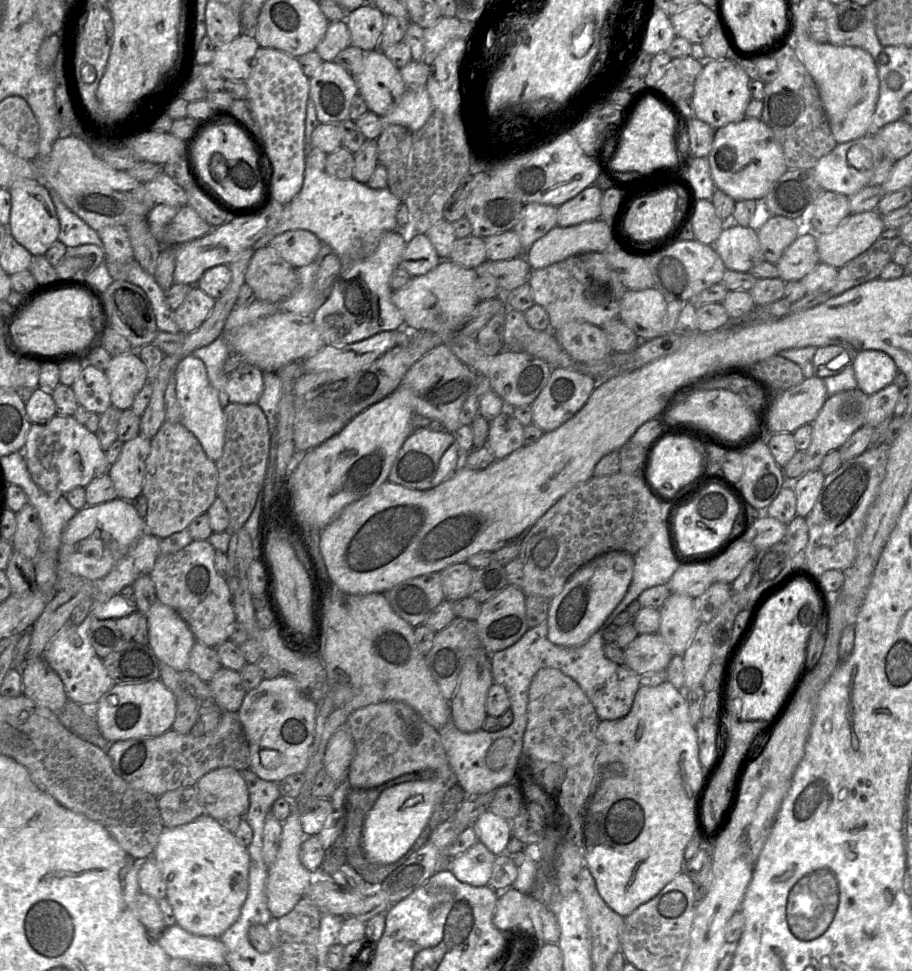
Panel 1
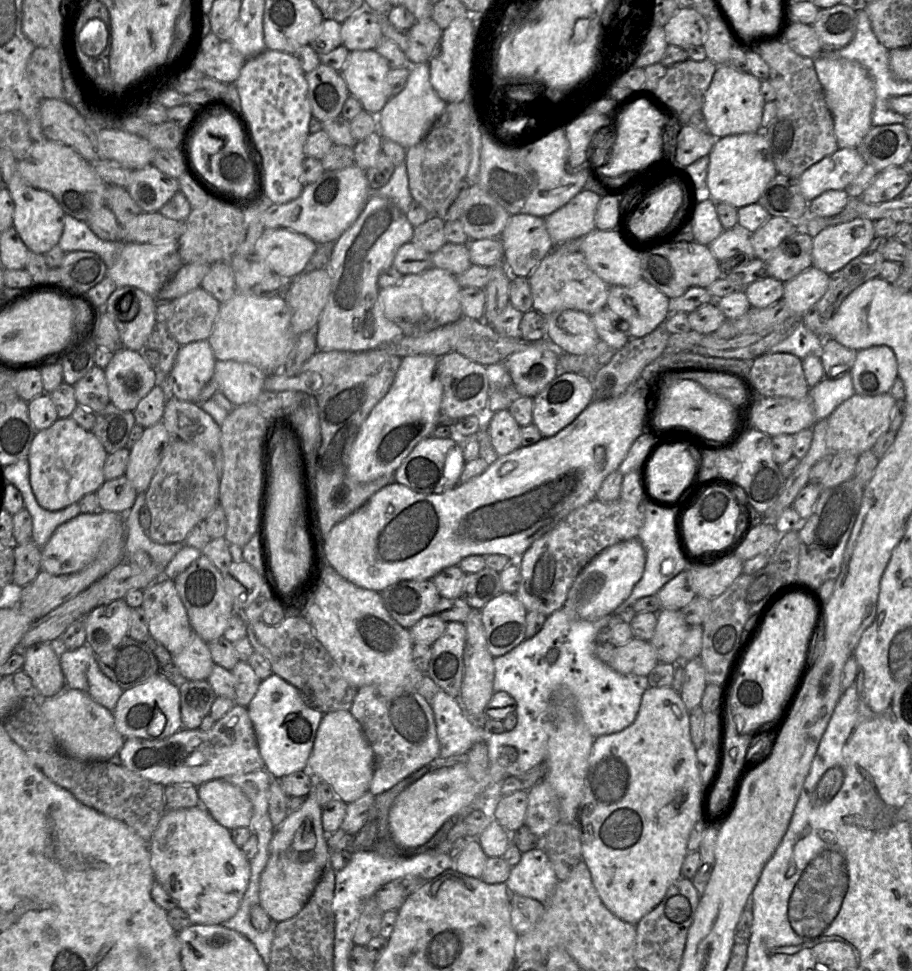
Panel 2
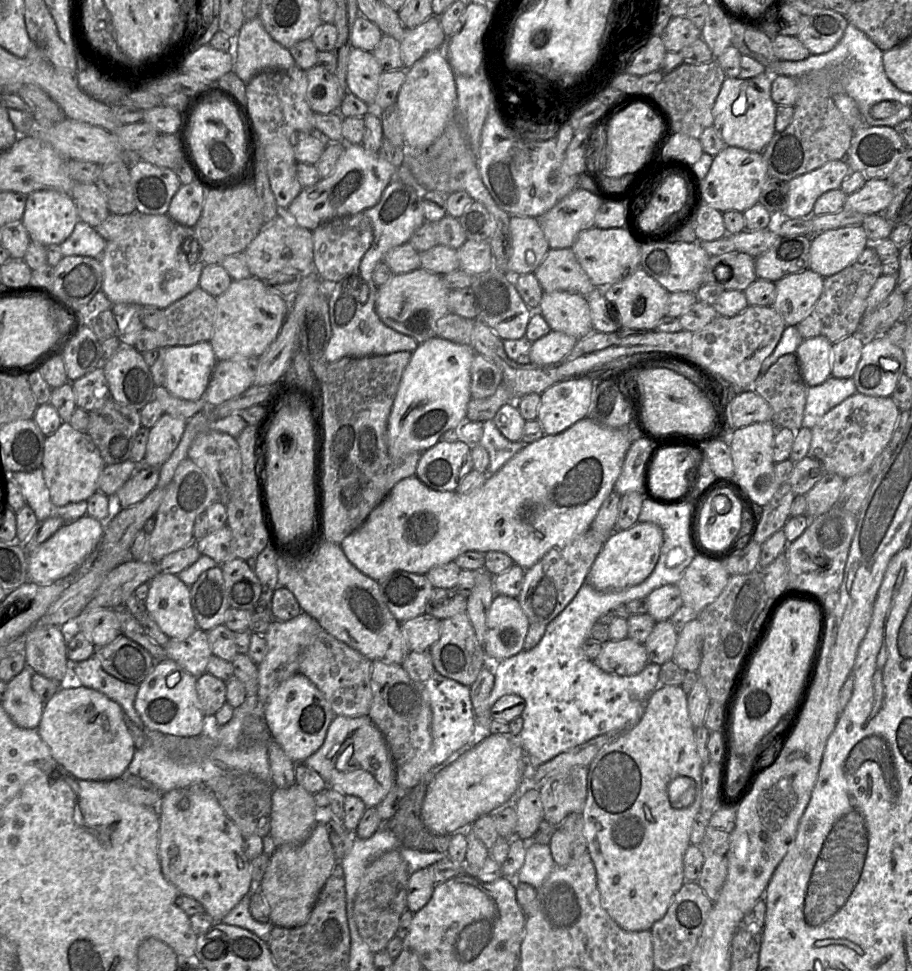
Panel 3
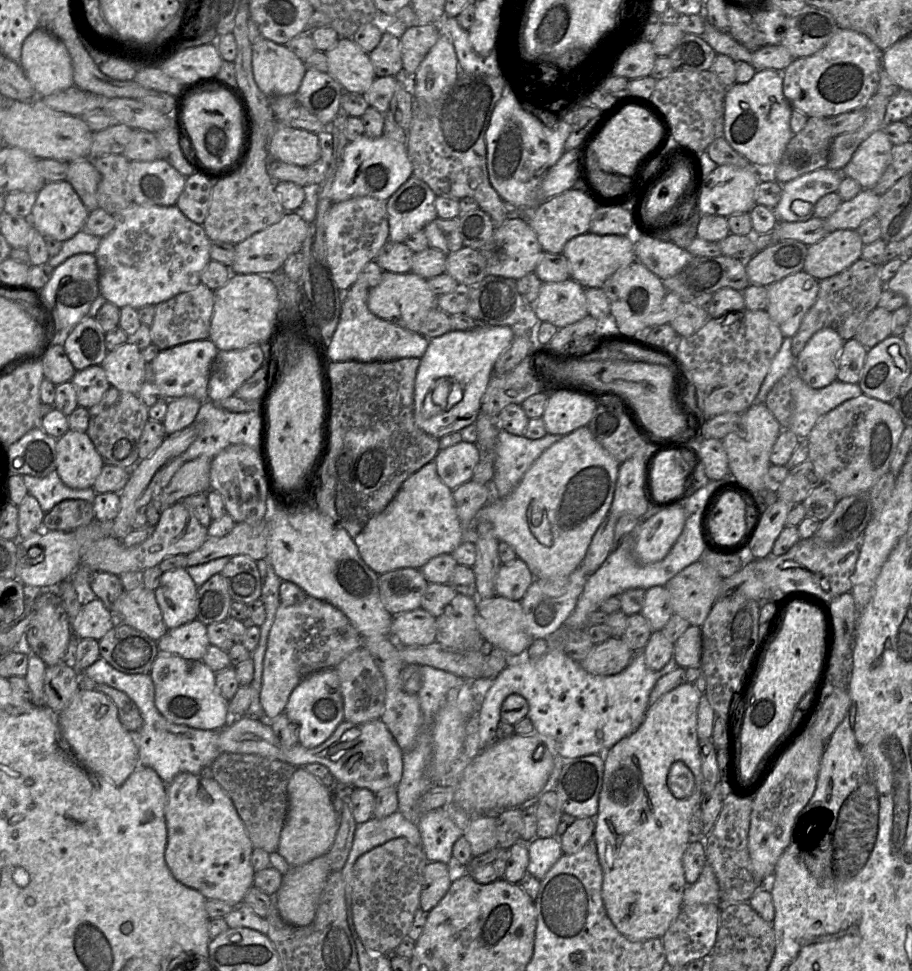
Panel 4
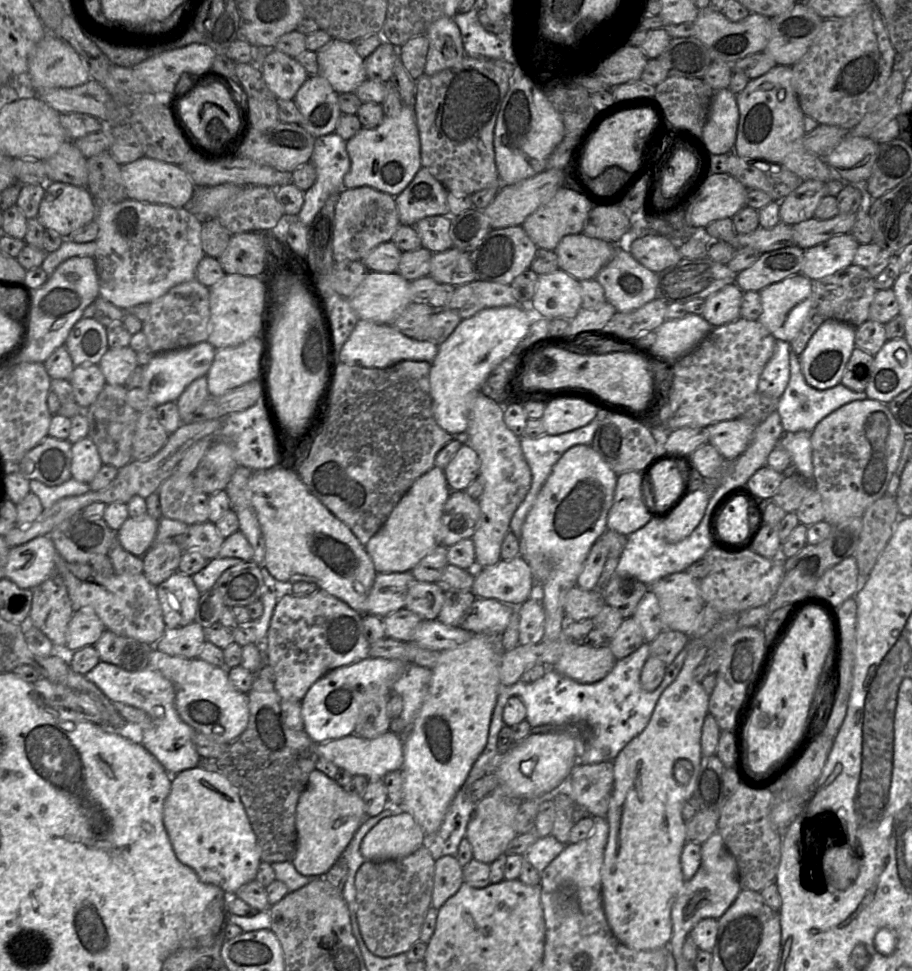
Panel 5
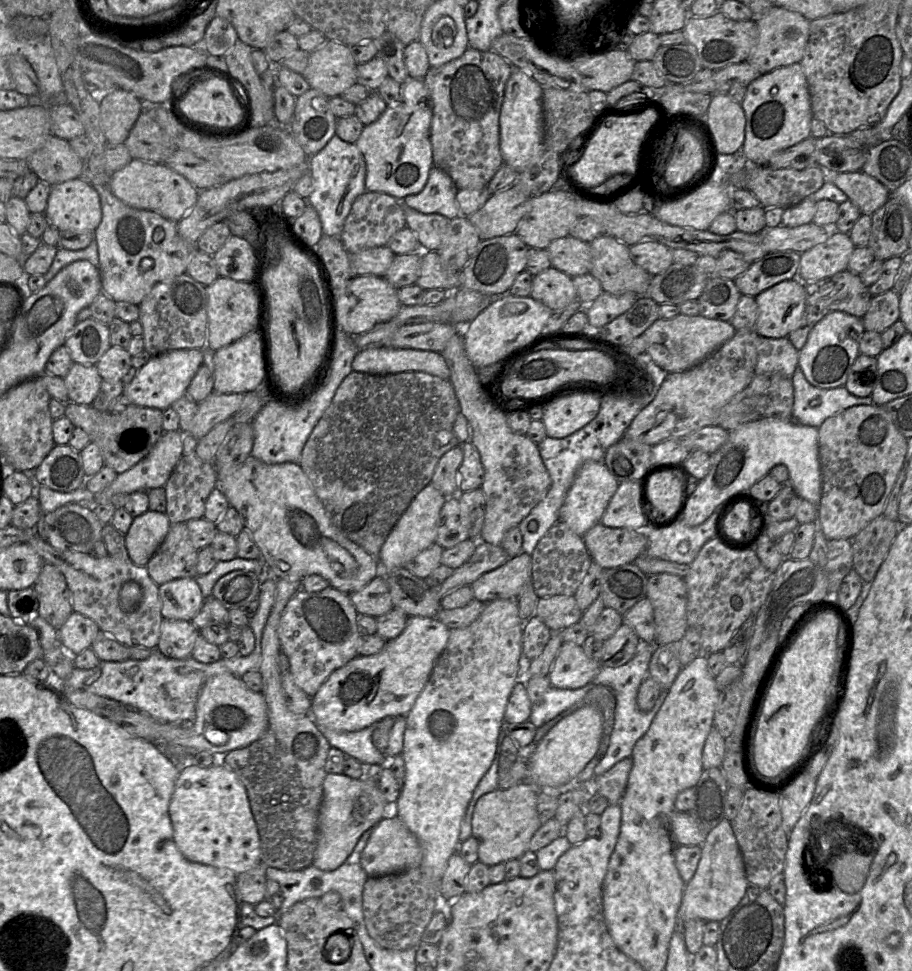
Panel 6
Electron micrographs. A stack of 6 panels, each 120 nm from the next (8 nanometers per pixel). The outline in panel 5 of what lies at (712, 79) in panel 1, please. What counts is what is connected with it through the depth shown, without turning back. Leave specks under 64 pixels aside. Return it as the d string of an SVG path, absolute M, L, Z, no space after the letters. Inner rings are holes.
M776 65L766 74L751 79L745 89L736 95L739 109L739 122L733 152L747 160L760 160L784 166L805 180L842 180L841 175L834 171L824 158L809 152L804 145L804 112L799 104L797 94L792 86L793 71L791 66Z

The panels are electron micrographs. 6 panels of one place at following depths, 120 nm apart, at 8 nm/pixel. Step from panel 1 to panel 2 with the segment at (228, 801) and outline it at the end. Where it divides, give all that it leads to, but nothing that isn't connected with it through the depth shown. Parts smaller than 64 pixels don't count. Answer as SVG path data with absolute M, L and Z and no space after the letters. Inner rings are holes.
M213 779L199 786L198 794L200 805L225 828L249 827L253 806L237 786L225 779Z

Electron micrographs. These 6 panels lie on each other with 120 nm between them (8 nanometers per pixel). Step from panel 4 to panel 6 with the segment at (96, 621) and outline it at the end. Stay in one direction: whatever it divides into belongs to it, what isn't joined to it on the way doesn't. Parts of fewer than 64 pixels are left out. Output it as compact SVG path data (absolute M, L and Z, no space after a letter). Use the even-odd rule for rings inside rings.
M73 611L59 630L59 643L71 656L76 656L92 646L99 630L94 620Z

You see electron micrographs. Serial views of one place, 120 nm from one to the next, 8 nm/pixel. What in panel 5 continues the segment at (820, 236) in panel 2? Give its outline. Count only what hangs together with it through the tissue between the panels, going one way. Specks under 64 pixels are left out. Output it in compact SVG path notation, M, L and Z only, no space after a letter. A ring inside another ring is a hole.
M851 233L830 238L804 249L801 273L811 280L818 280L853 264L859 242Z

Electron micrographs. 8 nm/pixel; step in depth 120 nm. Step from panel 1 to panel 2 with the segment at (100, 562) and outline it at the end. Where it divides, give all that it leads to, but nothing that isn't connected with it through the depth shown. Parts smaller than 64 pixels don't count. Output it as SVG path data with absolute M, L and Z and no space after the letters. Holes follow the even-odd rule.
M111 511L80 513L60 525L42 548L41 570L52 575L71 574L86 567L98 554L101 546L114 535L123 521L123 515Z

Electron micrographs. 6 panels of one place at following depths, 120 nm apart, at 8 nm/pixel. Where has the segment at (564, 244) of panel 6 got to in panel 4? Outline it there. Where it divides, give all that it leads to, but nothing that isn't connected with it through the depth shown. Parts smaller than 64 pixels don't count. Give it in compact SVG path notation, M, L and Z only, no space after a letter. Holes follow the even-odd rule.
M587 232L570 239L562 254L568 261L571 279L585 288L602 288L616 271L636 261L634 235L597 235Z

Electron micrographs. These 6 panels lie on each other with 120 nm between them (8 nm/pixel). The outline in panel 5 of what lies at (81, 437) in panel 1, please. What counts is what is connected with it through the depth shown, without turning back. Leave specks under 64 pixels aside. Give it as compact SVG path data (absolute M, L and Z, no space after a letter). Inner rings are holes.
M87 436L72 444L71 452L72 478L90 484L103 465L96 445Z

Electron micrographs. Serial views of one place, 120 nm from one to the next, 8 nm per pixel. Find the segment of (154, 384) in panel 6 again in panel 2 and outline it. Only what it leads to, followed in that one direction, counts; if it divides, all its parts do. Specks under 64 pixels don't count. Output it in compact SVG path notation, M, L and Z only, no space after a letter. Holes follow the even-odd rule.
M208 340L182 345L165 380L168 396L196 402L200 392L214 375L216 361Z

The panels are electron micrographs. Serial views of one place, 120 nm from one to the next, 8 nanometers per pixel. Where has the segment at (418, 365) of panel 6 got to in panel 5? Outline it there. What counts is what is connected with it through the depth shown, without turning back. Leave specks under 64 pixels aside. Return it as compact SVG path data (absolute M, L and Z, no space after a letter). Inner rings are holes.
M359 319L354 330L342 346L337 362L366 368L387 368L404 360L432 363L438 346L427 340L417 340L401 333L391 324L379 324Z

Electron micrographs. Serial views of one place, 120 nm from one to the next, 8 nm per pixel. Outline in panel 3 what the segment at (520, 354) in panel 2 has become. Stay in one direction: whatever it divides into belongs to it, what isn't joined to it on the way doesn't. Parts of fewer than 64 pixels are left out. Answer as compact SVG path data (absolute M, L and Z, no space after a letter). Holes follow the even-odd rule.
M551 330L547 335L532 342L529 364L544 366L557 363L573 349L577 341L573 336Z

